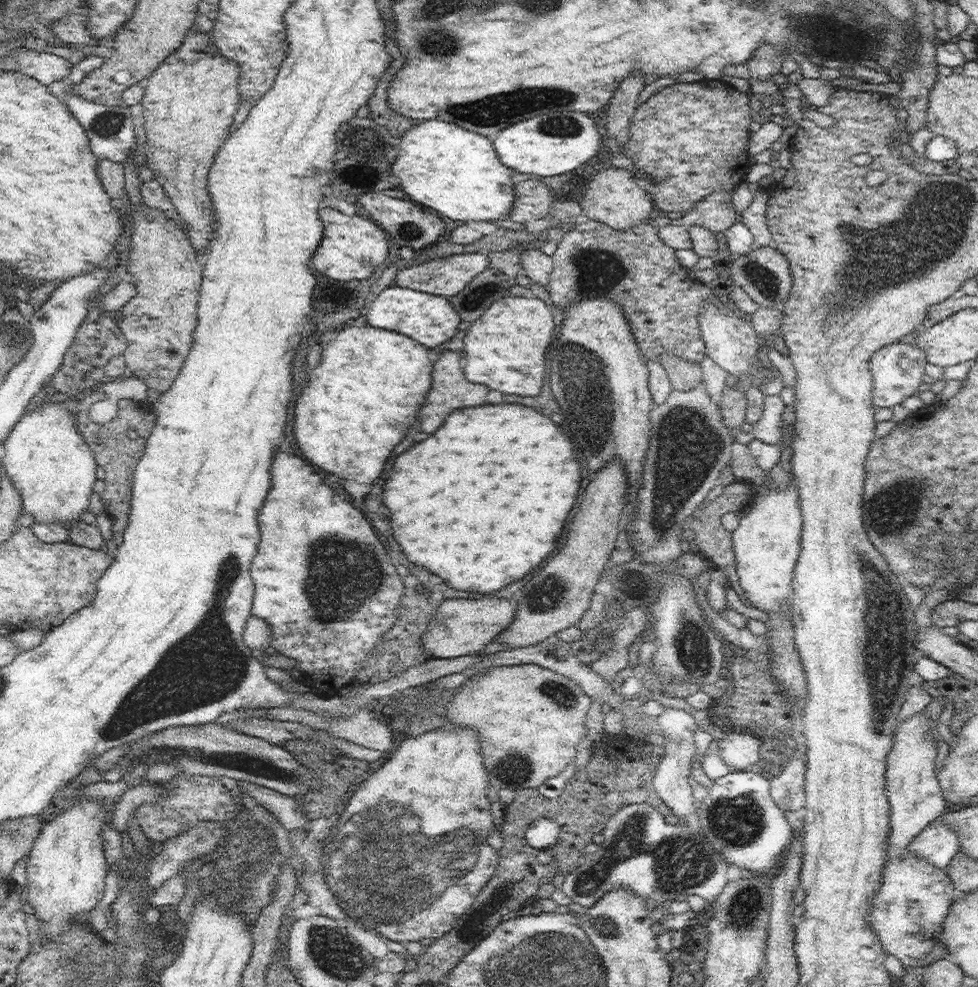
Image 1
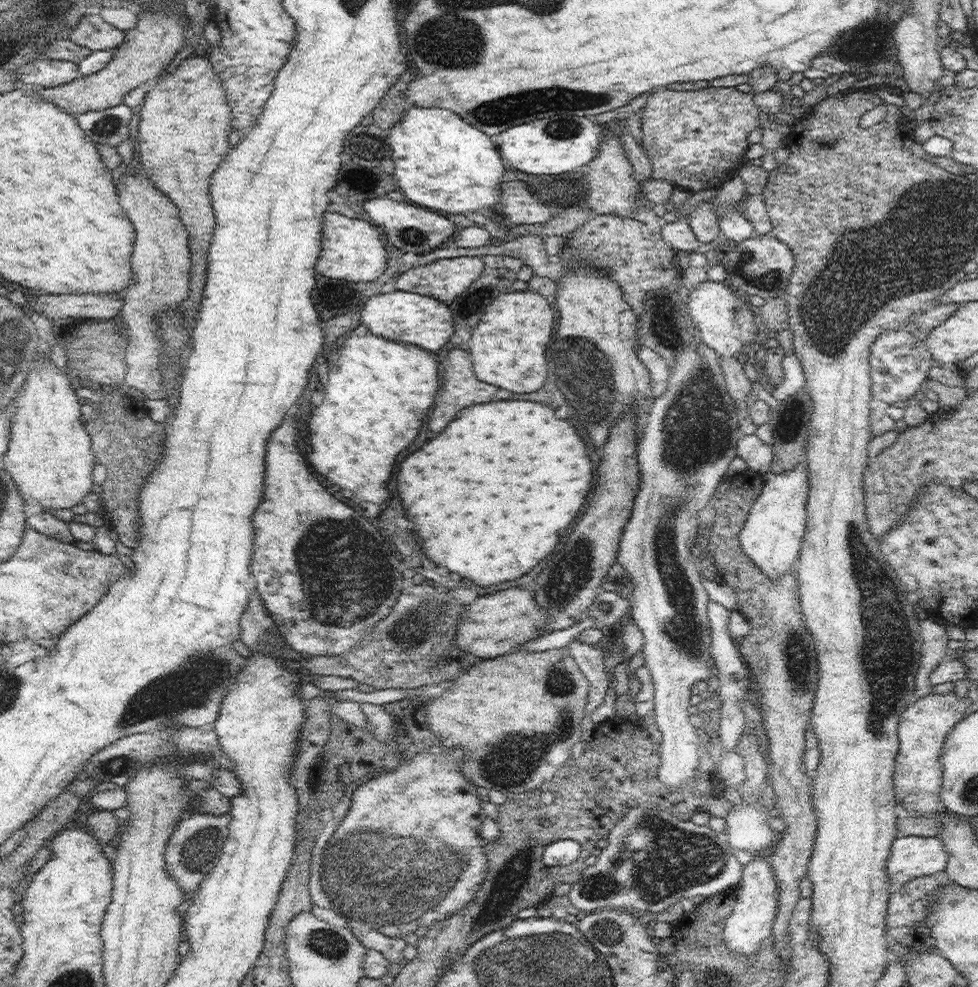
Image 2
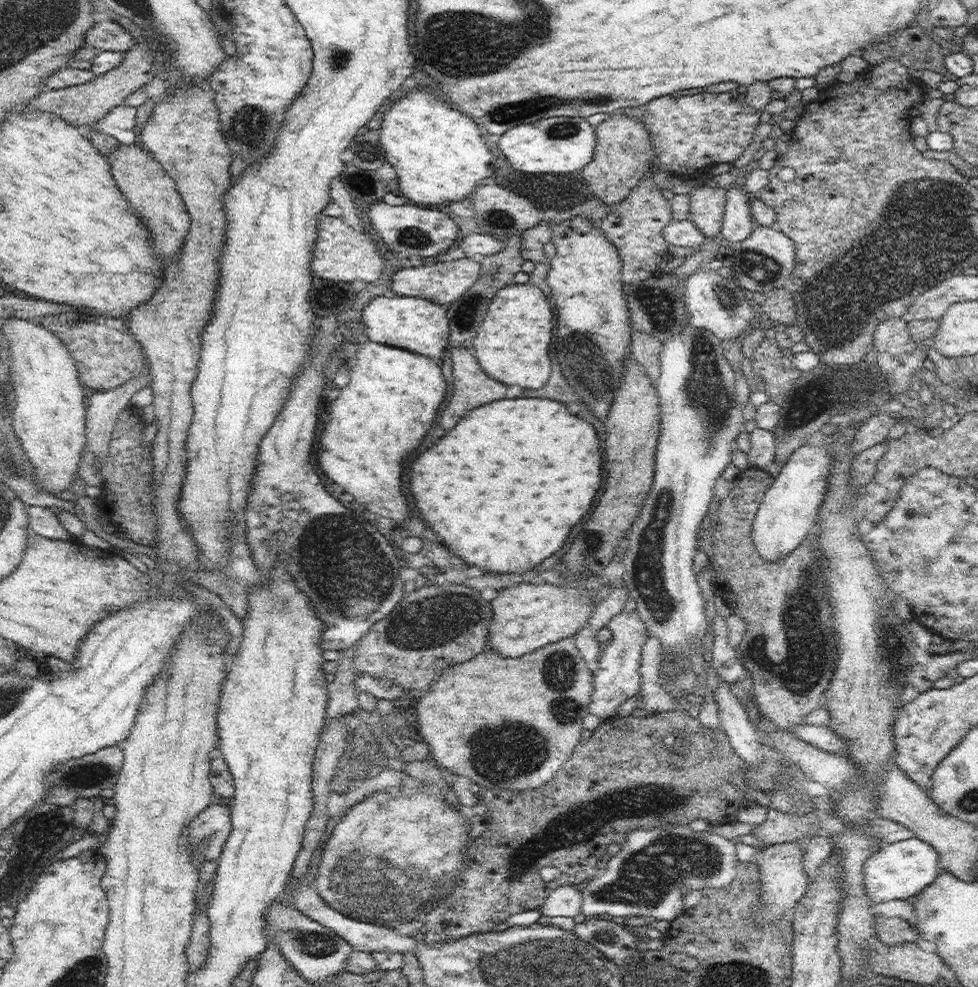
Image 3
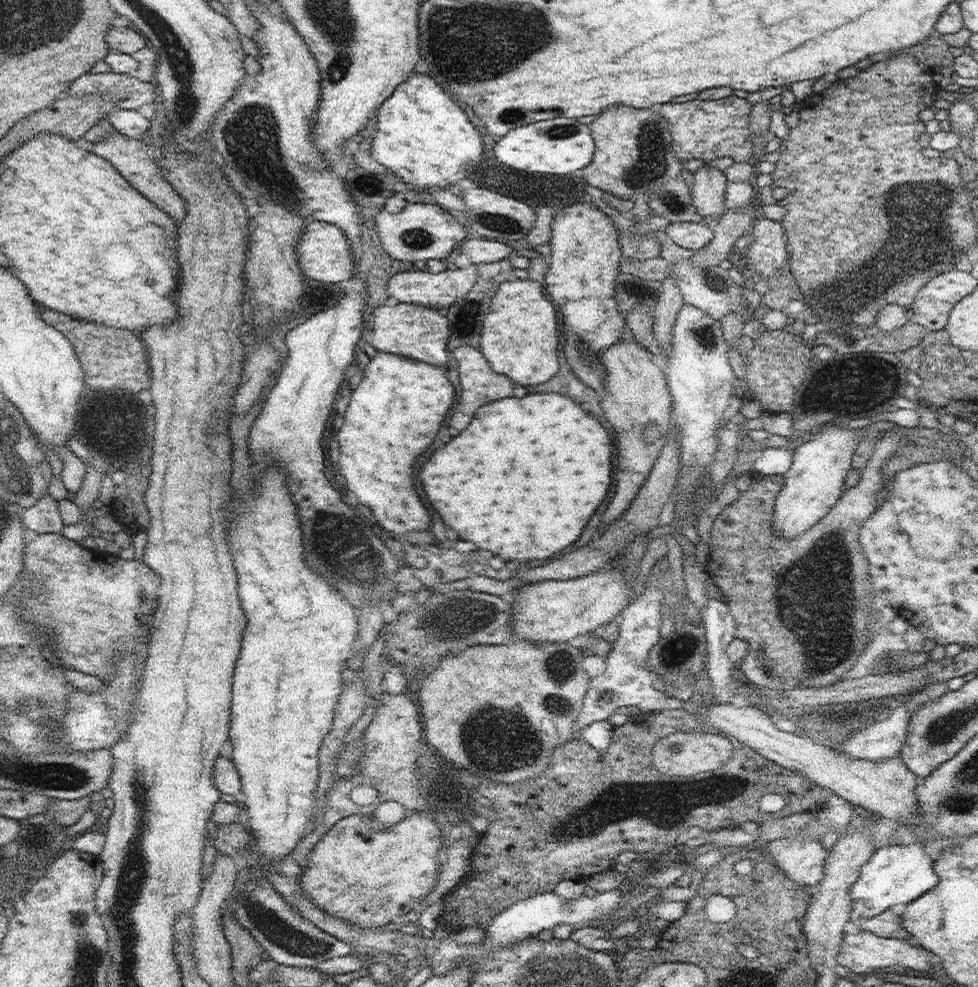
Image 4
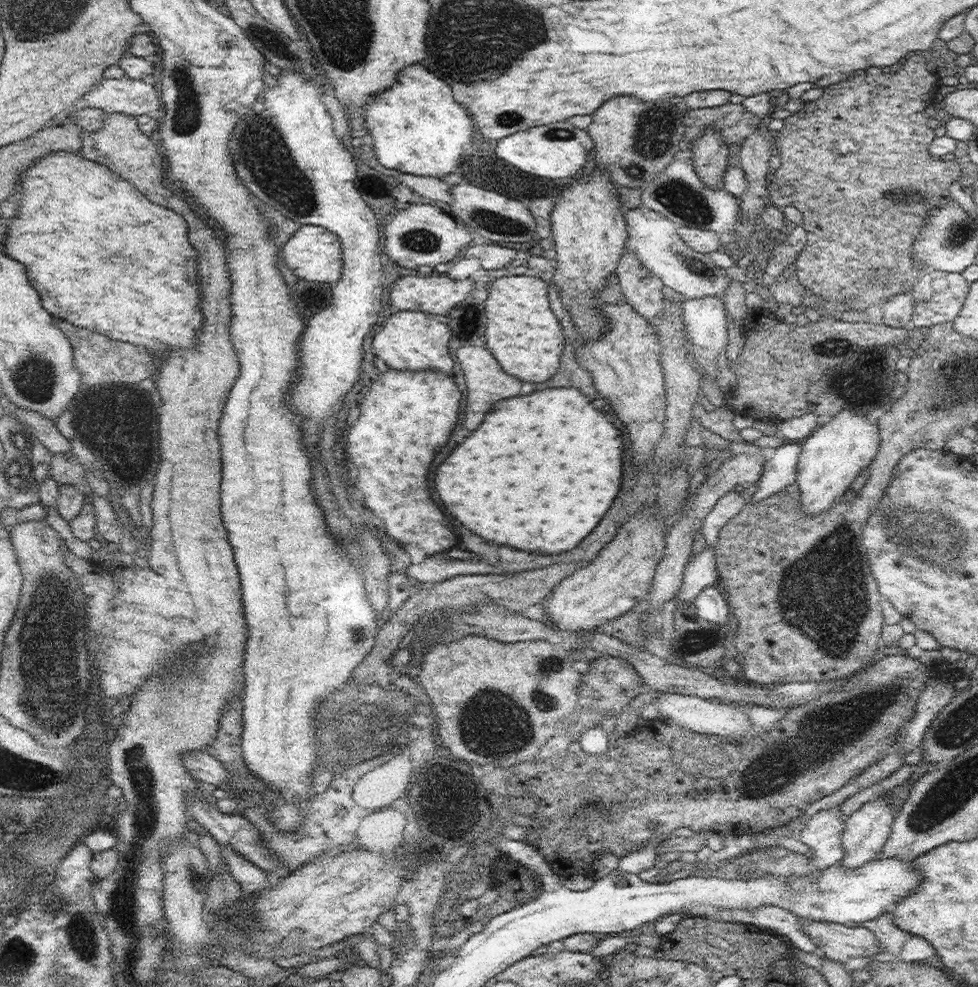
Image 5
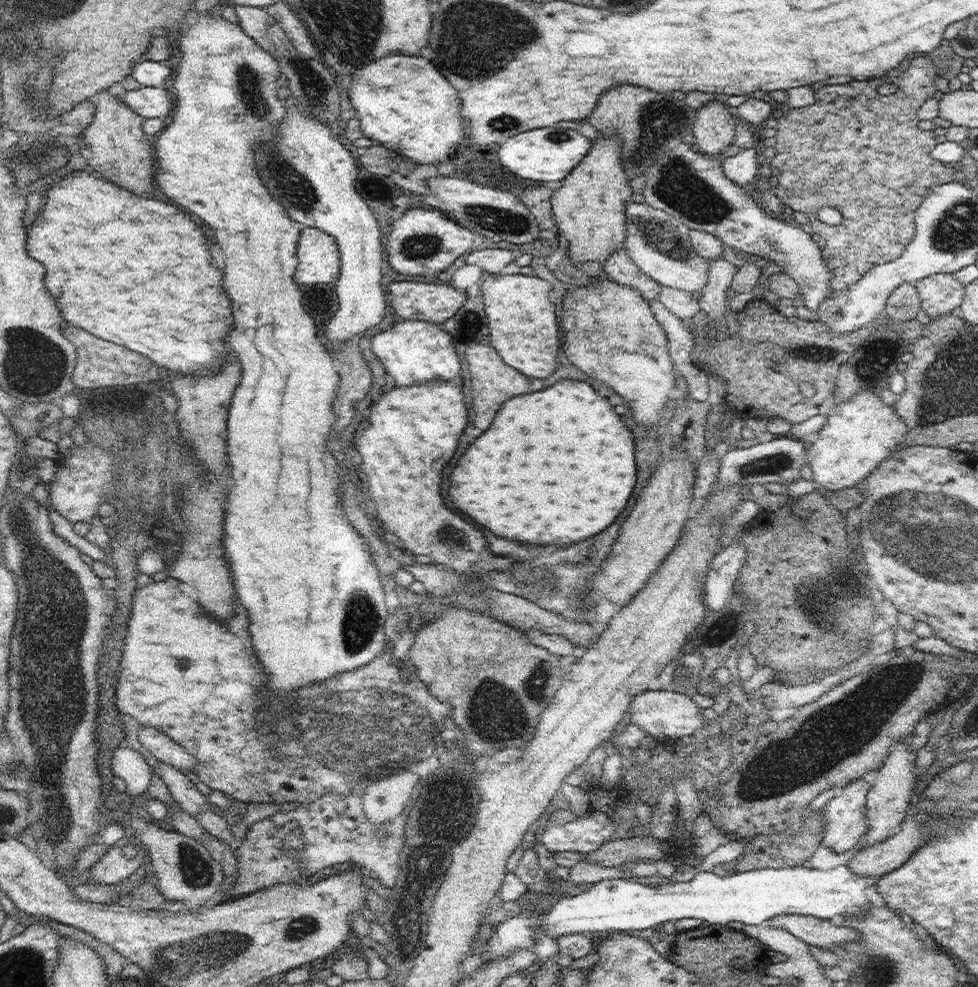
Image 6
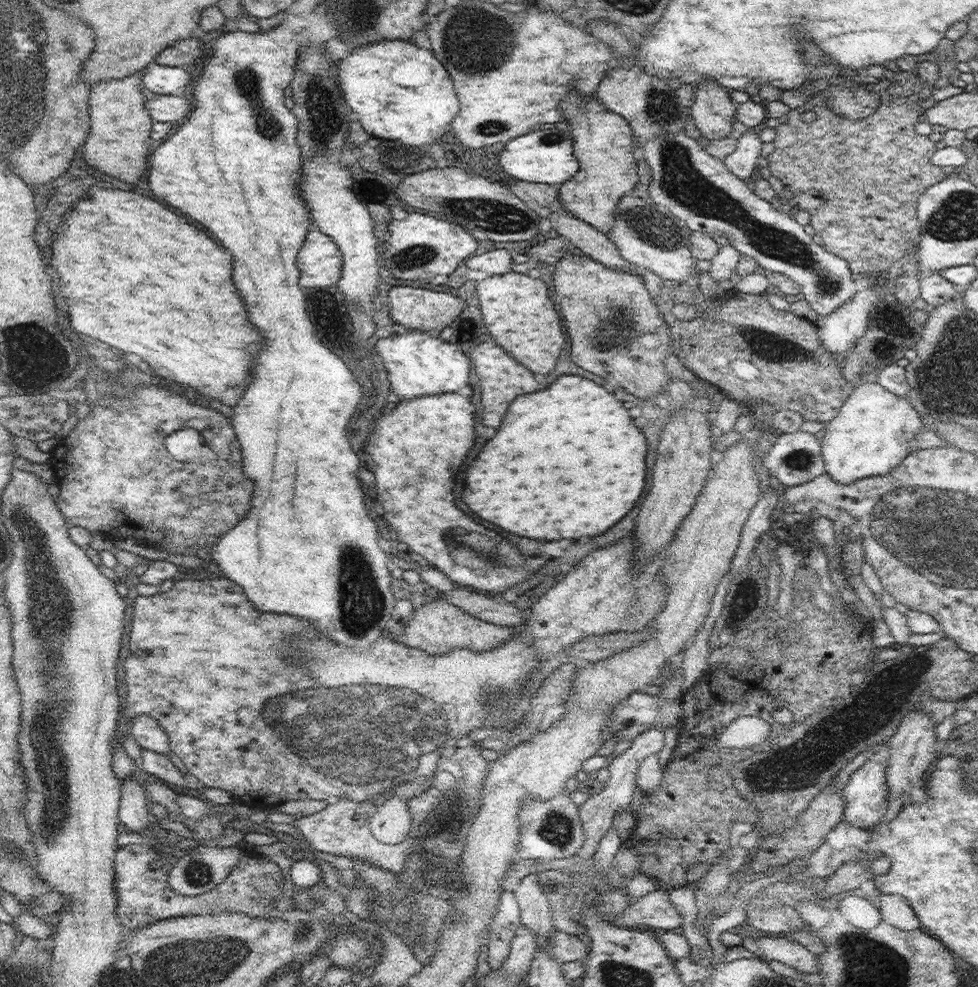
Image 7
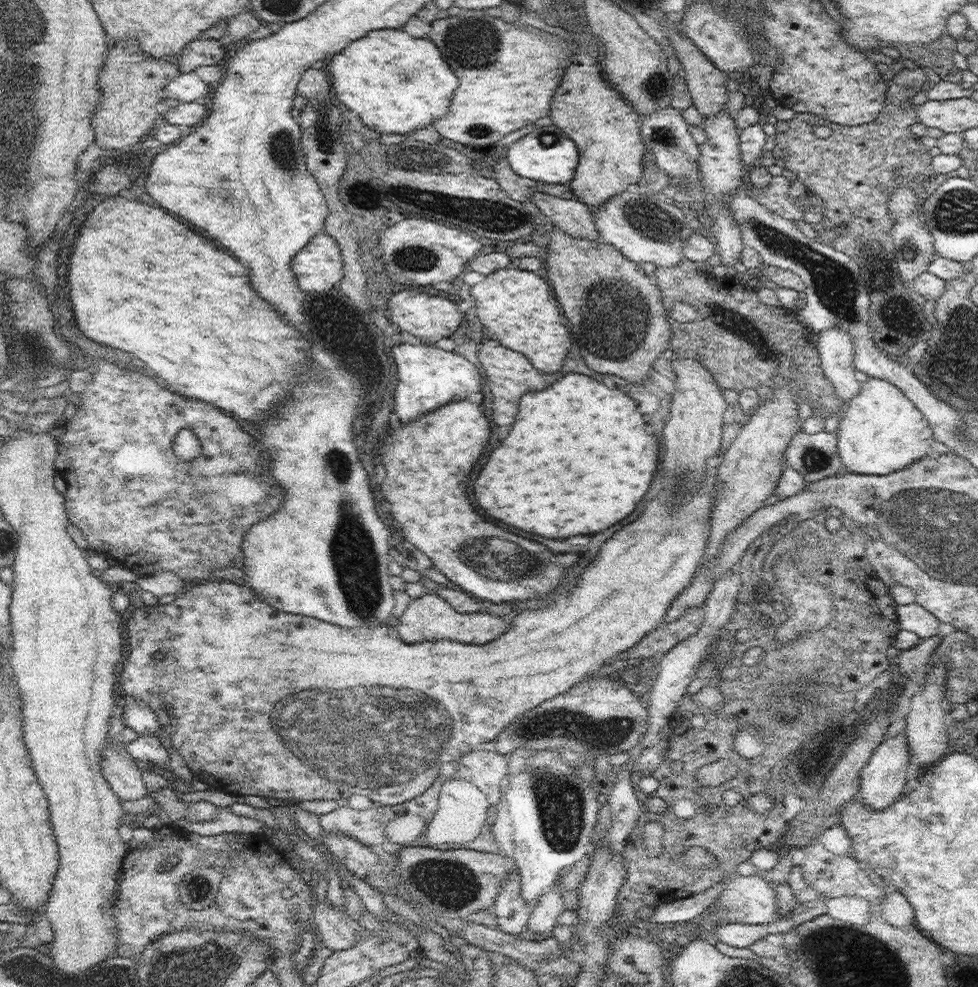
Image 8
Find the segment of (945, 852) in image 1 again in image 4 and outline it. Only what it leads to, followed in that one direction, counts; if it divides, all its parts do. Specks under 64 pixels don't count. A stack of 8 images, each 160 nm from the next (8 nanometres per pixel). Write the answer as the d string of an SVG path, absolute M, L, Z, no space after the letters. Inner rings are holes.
M903 841L878 846L870 860L861 868L859 878L850 888L851 910L861 918L872 918L890 909L894 904L908 904L938 884L933 860L924 851L920 841Z

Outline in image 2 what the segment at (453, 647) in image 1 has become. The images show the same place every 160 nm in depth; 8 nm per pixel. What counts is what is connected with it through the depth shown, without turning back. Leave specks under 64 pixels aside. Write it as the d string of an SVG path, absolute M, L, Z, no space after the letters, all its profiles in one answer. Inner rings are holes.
M507 588L494 594L480 595L474 603L467 605L467 610L463 612L455 636L457 650L466 651L468 655L472 654L480 659L492 659L514 650L519 650L518 648L521 648L529 640L534 640L541 636L543 634L543 626L548 622L549 614L546 609L539 607L533 594L534 591L526 590L526 588Z

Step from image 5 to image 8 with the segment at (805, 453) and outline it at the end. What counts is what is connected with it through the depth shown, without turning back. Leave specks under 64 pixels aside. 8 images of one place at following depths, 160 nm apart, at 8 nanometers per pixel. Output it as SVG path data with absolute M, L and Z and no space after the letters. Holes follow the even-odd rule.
M870 377L844 410L837 431L839 455L850 473L887 475L931 453L935 440L927 418L906 398L902 389L887 380Z

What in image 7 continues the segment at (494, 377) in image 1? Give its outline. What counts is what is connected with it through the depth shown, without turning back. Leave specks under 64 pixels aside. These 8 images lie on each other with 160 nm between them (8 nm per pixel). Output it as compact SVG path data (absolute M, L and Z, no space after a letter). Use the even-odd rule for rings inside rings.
M508 272L492 276L480 284L475 283L480 300L480 310L488 332L494 334L498 344L510 352L520 364L536 374L548 374L556 368L566 338L562 334L560 316L554 302L548 298L548 286L542 280L530 278L528 274Z

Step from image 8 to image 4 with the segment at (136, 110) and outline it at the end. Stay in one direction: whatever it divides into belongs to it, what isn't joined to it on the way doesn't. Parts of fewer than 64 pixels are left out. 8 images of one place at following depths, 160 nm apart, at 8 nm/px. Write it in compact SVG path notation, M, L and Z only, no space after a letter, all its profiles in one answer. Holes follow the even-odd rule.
M112 131L108 136L105 136L105 139L92 143L89 150L111 162L113 167L142 193L142 196L148 198L150 202L158 204L158 208L162 208L166 214L169 214L178 227L182 224L187 213L184 199L165 179L165 173L161 172L160 166L156 163L156 157L151 151L149 143L124 136L118 131Z

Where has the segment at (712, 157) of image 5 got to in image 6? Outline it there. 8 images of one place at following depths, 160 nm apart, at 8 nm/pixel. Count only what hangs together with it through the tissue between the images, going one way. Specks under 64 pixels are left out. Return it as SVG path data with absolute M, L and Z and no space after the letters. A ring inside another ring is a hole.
M716 99L704 104L696 113L693 124L693 144L702 153L723 159L721 152L734 141L736 125L739 120L733 110L724 102L724 99Z

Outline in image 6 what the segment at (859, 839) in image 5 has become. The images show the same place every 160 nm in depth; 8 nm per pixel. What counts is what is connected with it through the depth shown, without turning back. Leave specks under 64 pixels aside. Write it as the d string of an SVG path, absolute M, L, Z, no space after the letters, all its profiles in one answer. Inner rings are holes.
M909 739L896 741L896 744L890 748L890 756L884 760L883 766L872 774L876 782L870 787L866 799L866 813L864 814L866 814L866 820L869 821L869 830L864 847L882 842L891 836L904 822L906 811L912 806L912 790L921 769L916 766L917 754L910 750L909 744Z

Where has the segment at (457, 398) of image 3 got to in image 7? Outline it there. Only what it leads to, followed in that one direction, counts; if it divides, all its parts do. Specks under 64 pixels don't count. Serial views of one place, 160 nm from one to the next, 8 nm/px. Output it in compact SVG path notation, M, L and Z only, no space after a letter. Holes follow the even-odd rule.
M480 344L474 348L474 352L470 354L474 361L474 368L476 368L476 374L478 377L478 384L481 388L481 402L484 414L482 414L482 424L490 430L476 430L478 438L476 438L476 444L472 450L476 450L476 454L470 450L470 456L464 460L462 468L466 468L470 462L474 462L478 458L478 452L482 452L482 448L486 446L486 440L490 440L494 434L496 434L496 428L500 428L502 424L502 418L510 406L510 402L520 396L520 394L526 394L526 392L536 392L538 390L538 382L534 380L534 374L524 368L522 364L518 364L506 350L502 350L500 346L492 346L492 344Z

